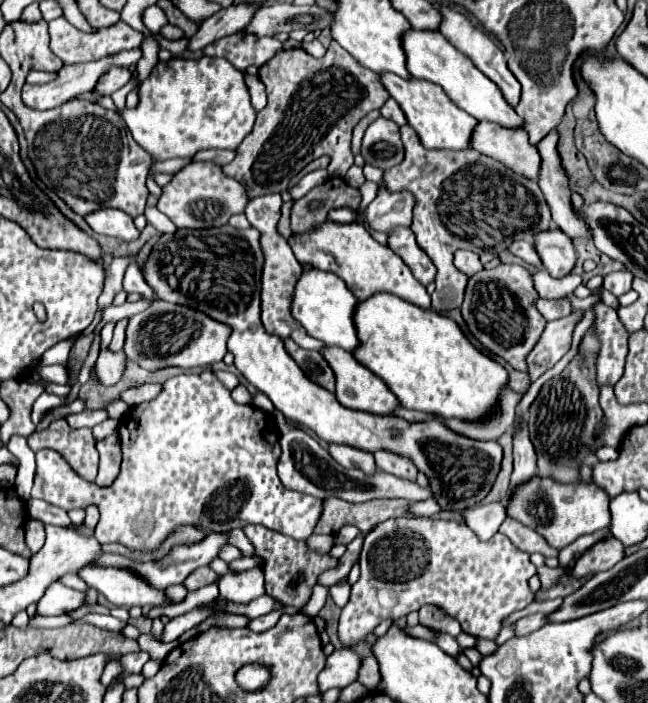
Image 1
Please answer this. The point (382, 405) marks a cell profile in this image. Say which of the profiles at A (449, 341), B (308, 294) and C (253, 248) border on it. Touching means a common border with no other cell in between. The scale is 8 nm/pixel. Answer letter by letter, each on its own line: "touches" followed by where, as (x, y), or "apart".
A: touches (378, 376)
B: touches (340, 348)
C: touches (359, 409)

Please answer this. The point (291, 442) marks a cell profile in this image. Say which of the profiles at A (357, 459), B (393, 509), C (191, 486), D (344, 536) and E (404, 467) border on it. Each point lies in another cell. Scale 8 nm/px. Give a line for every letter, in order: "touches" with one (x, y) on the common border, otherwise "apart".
A: touches (349, 468)
B: touches (368, 499)
C: touches (279, 476)
D: apart
E: touches (396, 475)

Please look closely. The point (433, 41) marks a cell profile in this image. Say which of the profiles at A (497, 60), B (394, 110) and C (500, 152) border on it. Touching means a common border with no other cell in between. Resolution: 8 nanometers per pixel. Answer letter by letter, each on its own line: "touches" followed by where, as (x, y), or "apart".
A: touches (477, 67)
B: apart
C: touches (500, 125)

